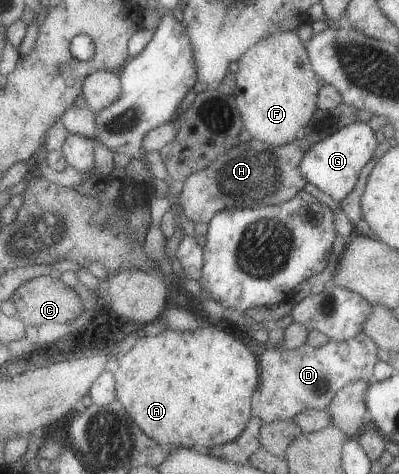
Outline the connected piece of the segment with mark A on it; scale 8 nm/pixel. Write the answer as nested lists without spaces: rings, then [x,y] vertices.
[[[203,324],[185,332],[167,329],[157,335],[138,338],[134,346],[116,360],[118,368],[113,373],[116,399],[141,432],[158,445],[175,444],[206,451],[235,440],[253,416],[254,396],[259,386],[257,357],[229,332],[202,327]]]

